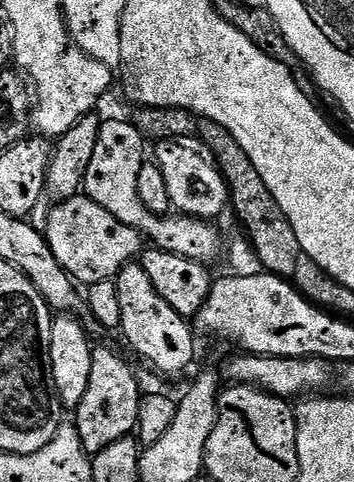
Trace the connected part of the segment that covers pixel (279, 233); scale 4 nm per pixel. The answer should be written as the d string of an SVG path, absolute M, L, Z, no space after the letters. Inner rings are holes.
M198 119L197 138L202 139L201 146L208 152L214 166L224 177L226 187L230 191L229 206L232 211L234 207L234 215L238 218L239 225L246 230L248 237L246 239L254 248L256 257L262 262L263 272L279 275L281 279L287 281L293 280L296 264L303 255L300 240L292 229L292 221L288 221L288 217L284 217L284 209L276 205L272 189L264 185L264 177L260 177L260 172L256 169L256 165L252 165L248 153L244 153L236 137L232 137L232 133L224 129L224 125L216 125L216 121Z

